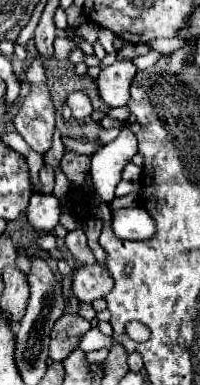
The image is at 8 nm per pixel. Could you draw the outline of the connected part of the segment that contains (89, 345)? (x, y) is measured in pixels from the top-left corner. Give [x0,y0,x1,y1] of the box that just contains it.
[79,327,112,352]

